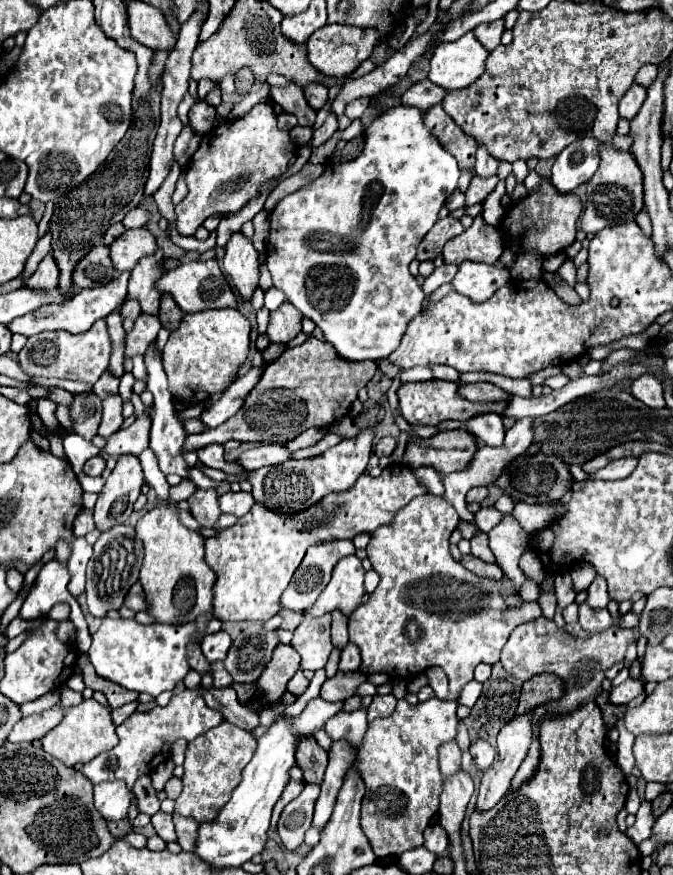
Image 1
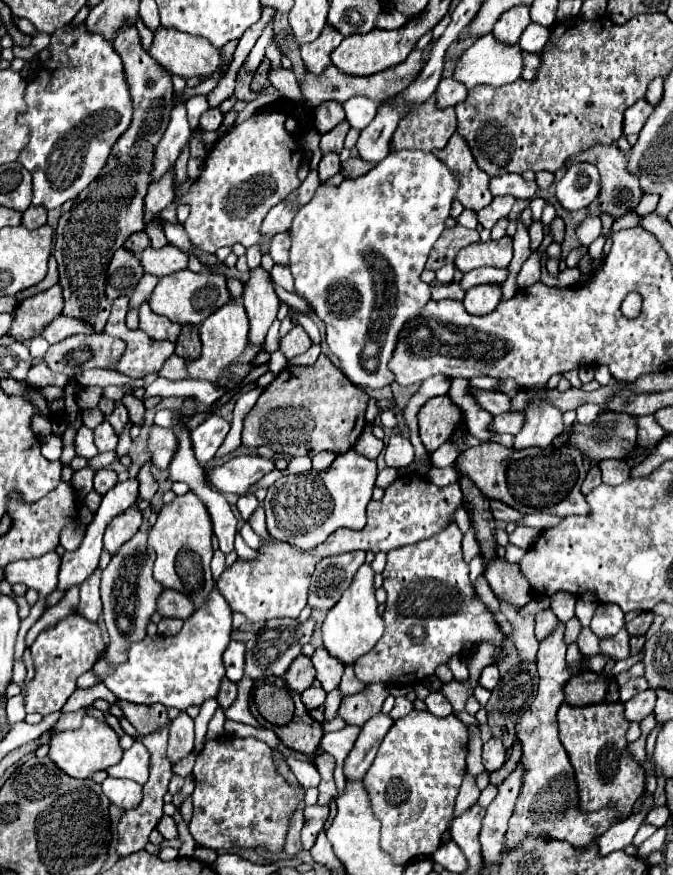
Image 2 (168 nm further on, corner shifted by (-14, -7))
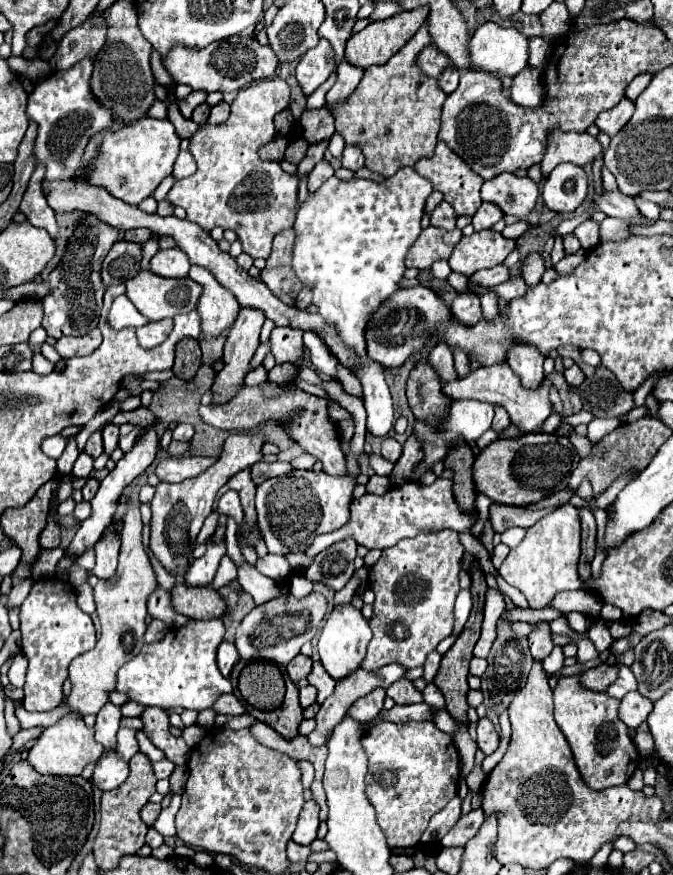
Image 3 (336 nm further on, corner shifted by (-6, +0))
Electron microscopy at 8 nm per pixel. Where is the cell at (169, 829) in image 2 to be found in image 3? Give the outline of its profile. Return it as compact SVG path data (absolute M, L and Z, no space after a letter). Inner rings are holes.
M148 802L148 804L140 810L140 818L142 818L148 826L152 826L152 824L154 824L154 820L158 818L160 810L162 810L162 806L160 806L160 804L152 804L152 802Z

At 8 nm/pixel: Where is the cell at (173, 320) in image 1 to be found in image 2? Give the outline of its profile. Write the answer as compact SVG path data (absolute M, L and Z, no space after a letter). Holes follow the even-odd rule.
M184 325L176 341L176 355L180 357L198 357L200 355L200 335L196 325Z

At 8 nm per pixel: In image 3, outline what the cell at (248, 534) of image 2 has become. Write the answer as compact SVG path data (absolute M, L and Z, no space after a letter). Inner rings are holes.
M274 554L258 558L256 570L262 572L264 576L272 578L272 580L286 580L286 576L292 574L292 568L286 562L286 558L284 556L274 556Z

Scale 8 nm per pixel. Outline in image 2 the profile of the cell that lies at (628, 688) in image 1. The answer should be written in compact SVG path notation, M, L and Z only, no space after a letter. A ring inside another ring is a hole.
M646 689L624 703L624 707L626 707L624 715L628 721L640 723L646 715L650 715L654 711L654 703L656 703L656 693L652 689Z

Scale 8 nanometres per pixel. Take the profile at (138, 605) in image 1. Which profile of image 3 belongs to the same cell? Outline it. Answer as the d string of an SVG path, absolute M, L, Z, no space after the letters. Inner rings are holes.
M178 584L172 590L172 604L180 614L186 614L192 620L220 618L228 608L226 600L214 588L188 588L184 584Z

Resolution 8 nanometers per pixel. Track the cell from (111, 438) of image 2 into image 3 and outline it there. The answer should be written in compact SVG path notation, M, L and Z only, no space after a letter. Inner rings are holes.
M94 432L94 434L88 438L84 452L86 452L88 456L92 456L92 458L98 458L98 456L102 454L102 434L100 434L100 432Z

